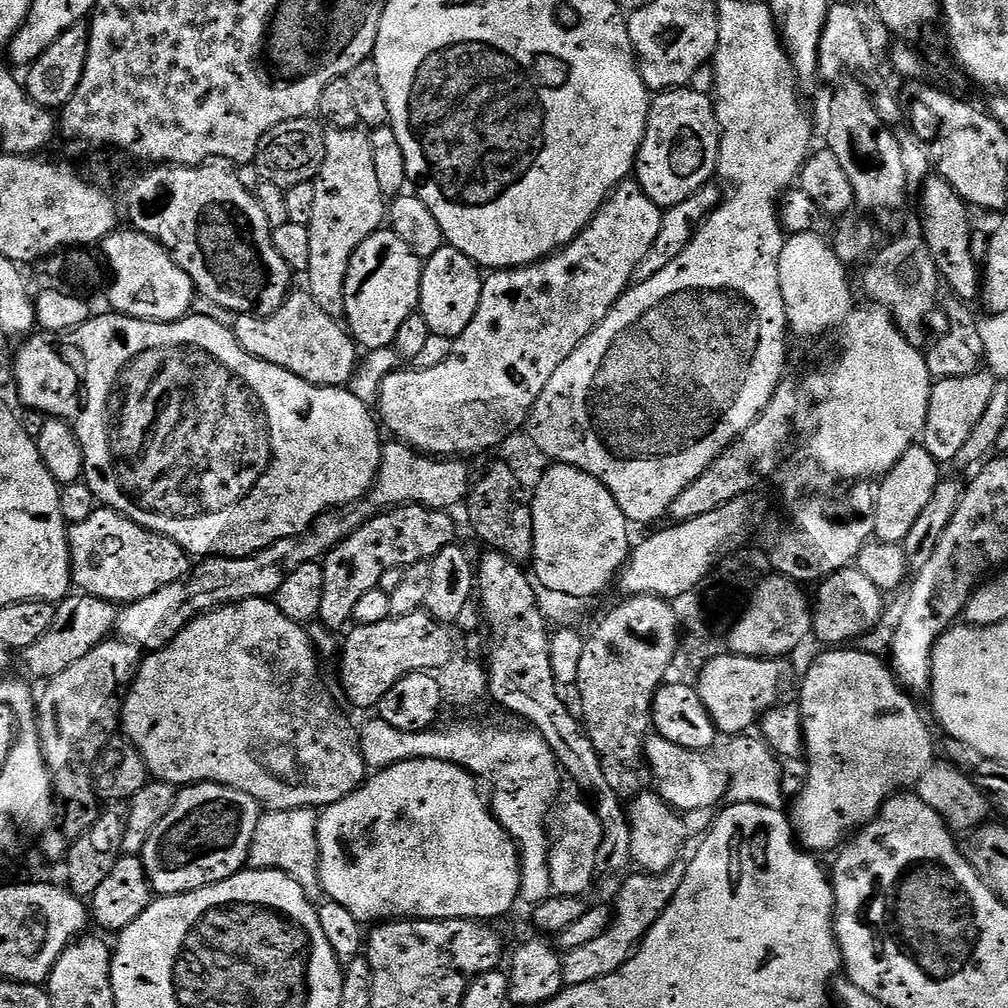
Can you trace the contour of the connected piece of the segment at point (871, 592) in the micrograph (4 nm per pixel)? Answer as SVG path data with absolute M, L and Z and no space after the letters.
M849 566L838 570L834 574L830 574L827 578L819 581L816 592L814 594L814 611L812 614L812 632L814 636L824 643L824 646L844 646L847 640L852 642L859 641L860 637L865 636L867 632L872 631L881 623L880 615L884 612L885 593L880 591L878 586L874 586L874 582L870 582L870 578L866 578L866 574L862 574L859 567Z

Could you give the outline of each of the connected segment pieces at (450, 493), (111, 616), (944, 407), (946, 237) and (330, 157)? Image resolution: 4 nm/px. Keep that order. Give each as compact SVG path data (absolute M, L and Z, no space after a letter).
M399 442L385 443L380 450L380 471L376 474L374 496L380 506L419 506L433 510L452 510L455 504L463 505L470 491L468 468L460 458L433 458L423 452L417 452L409 444Z
M72 594L59 601L50 630L42 638L38 638L34 646L19 653L20 668L25 672L23 675L33 676L34 679L40 680L39 682L44 682L62 674L64 670L74 666L74 662L86 658L92 650L109 639L108 631L111 633L115 629L117 615L118 608L115 603L100 600L96 596Z
M988 370L978 371L973 376L946 378L933 383L922 433L922 447L936 461L955 461L959 457L962 446L966 446L970 434L974 434L974 426L978 426L982 414L986 414L986 406L990 403L997 383L997 378Z
M935 174L929 176L929 180L920 188L920 216L924 219L922 237L947 290L949 288L951 295L957 300L972 302L982 292L982 268L976 264L971 254L973 213L968 203L958 194L958 190L950 186L950 182Z
M329 127L324 137L326 158L314 181L314 218L310 218L307 225L310 266L306 273L306 290L326 314L340 318L346 310L346 274L350 258L370 234L381 231L386 220L386 197L374 174L372 137L363 127Z

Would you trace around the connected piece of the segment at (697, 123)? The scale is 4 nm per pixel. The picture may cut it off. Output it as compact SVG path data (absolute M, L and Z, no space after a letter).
M689 86L659 93L651 101L648 109L646 134L640 143L634 169L634 179L642 186L646 195L661 210L678 206L678 202L686 202L686 198L690 198L690 194L703 188L717 175L719 163L720 127L716 121L716 106L713 97L706 93L696 93Z

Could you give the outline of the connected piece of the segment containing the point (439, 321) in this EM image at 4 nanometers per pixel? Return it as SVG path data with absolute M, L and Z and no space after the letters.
M451 246L438 250L438 254L423 261L423 266L418 314L426 318L426 326L430 326L433 336L460 336L462 330L470 326L482 298L485 277L481 269L470 258L466 258L466 254Z

